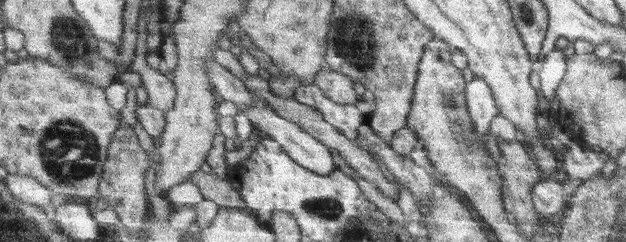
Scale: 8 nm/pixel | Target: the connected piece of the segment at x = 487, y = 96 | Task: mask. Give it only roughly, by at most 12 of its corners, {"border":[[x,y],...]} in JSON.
{"border":[[481,78],[466,83],[468,113],[488,153],[500,148],[489,132],[500,115],[493,93]]}

